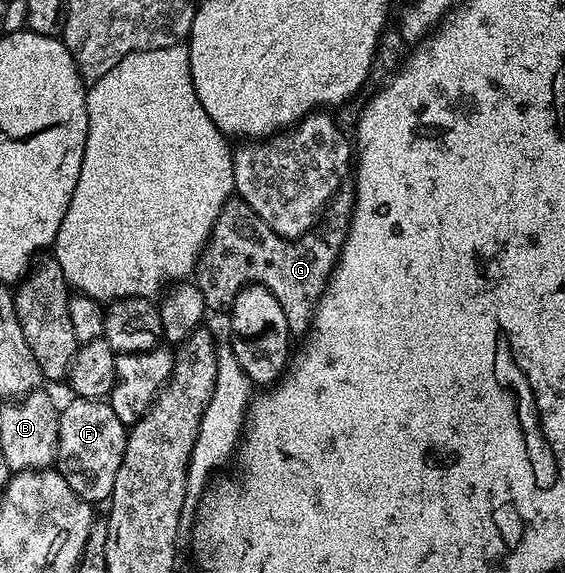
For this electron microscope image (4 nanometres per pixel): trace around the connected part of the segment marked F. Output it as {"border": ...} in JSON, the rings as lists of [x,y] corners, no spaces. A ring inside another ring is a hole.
{"border":[[[75,397],[59,409],[57,468],[78,497],[92,503],[106,502],[110,498],[121,459],[125,459],[128,432],[128,426],[117,419],[113,407],[106,400]]]}

